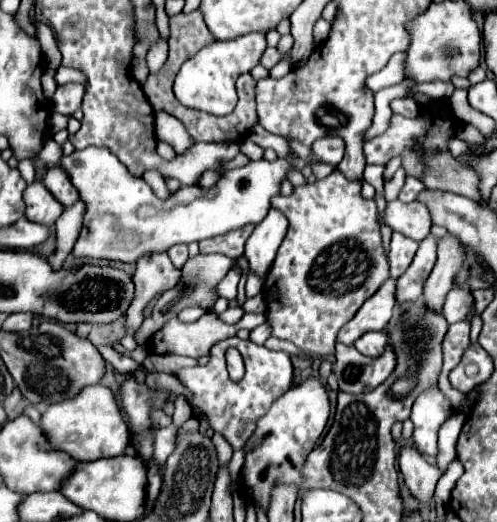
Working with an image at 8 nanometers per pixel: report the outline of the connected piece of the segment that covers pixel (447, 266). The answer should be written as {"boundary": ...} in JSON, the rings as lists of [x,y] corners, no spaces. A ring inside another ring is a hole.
{"boundary":[[[447,233],[443,239],[439,239],[437,263],[423,287],[423,299],[431,311],[441,313],[445,295],[453,289],[453,279],[467,261],[467,253],[467,245],[455,239],[453,233]]]}

